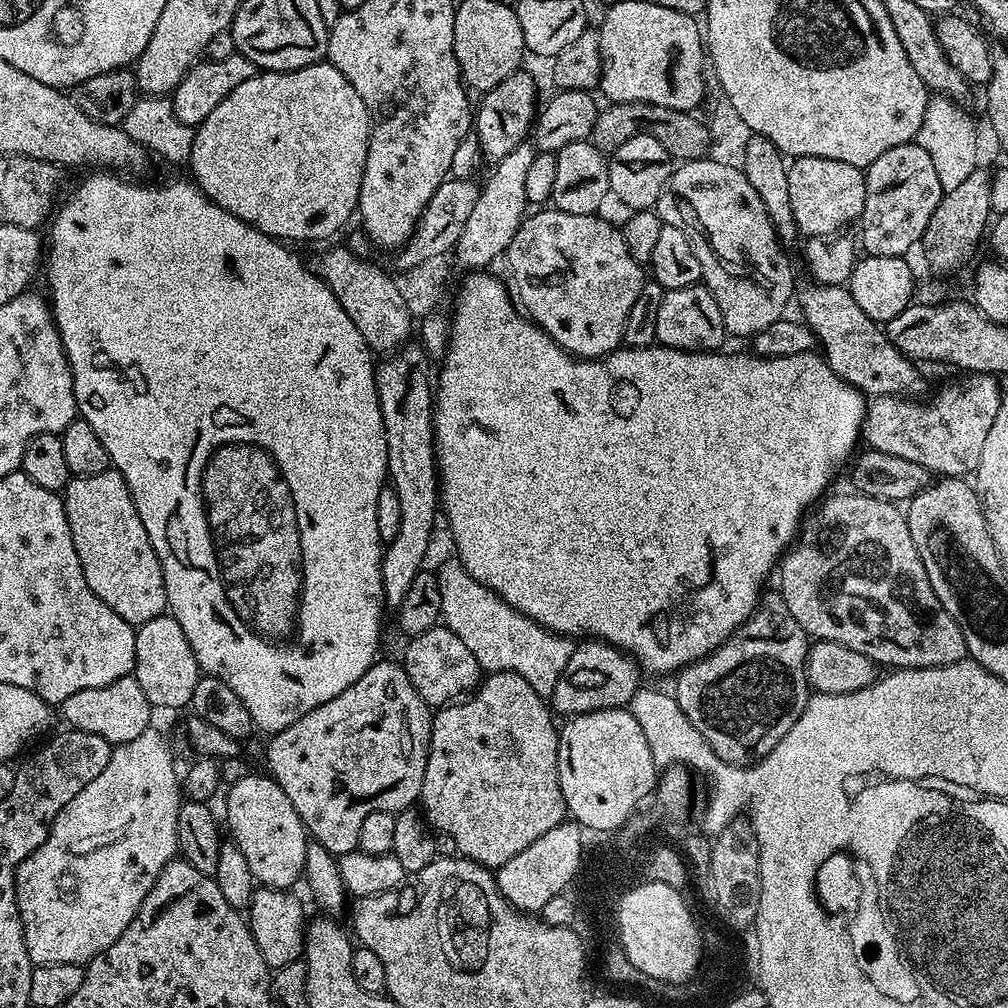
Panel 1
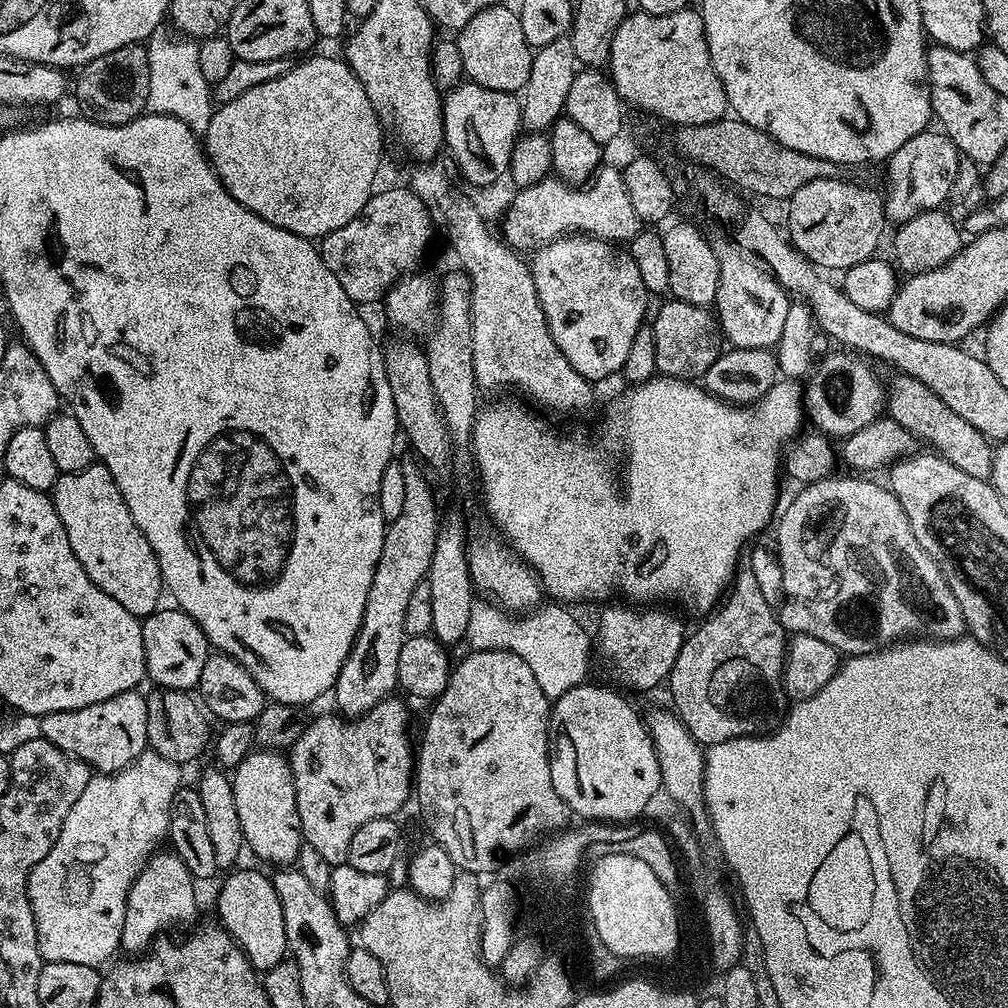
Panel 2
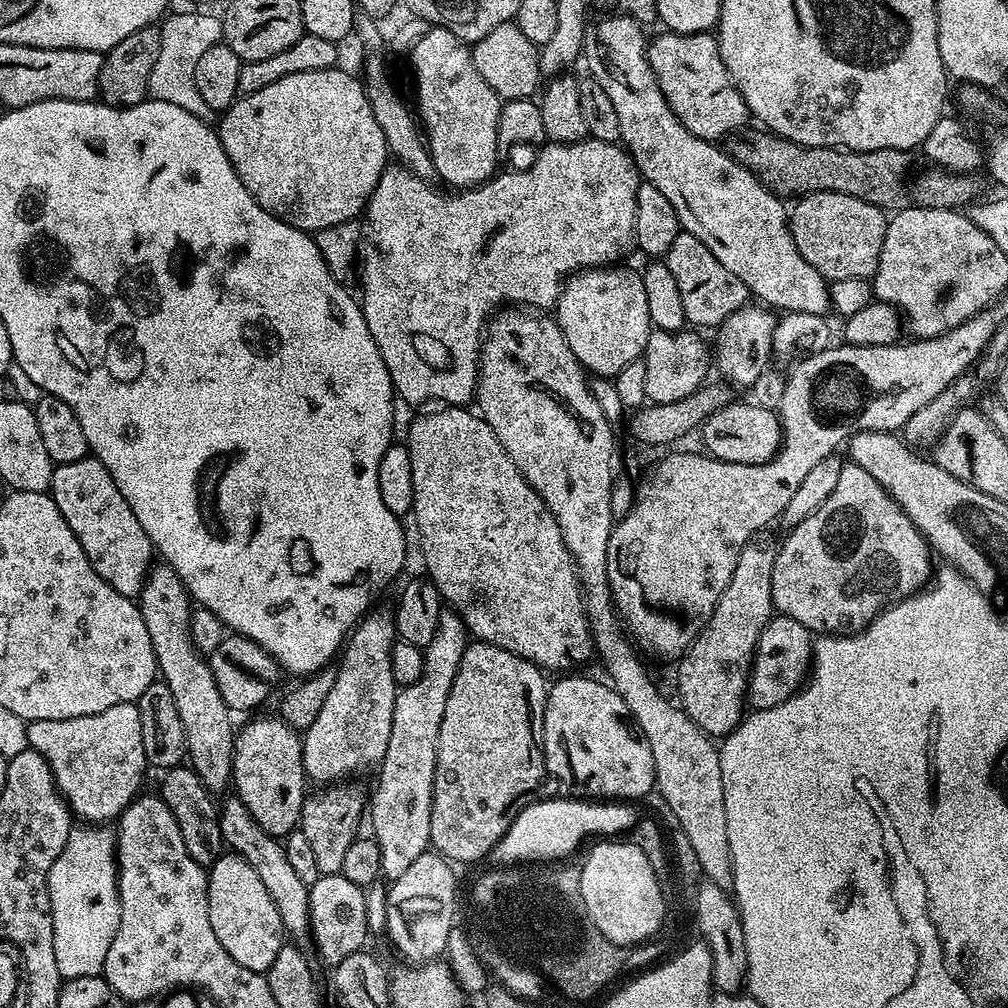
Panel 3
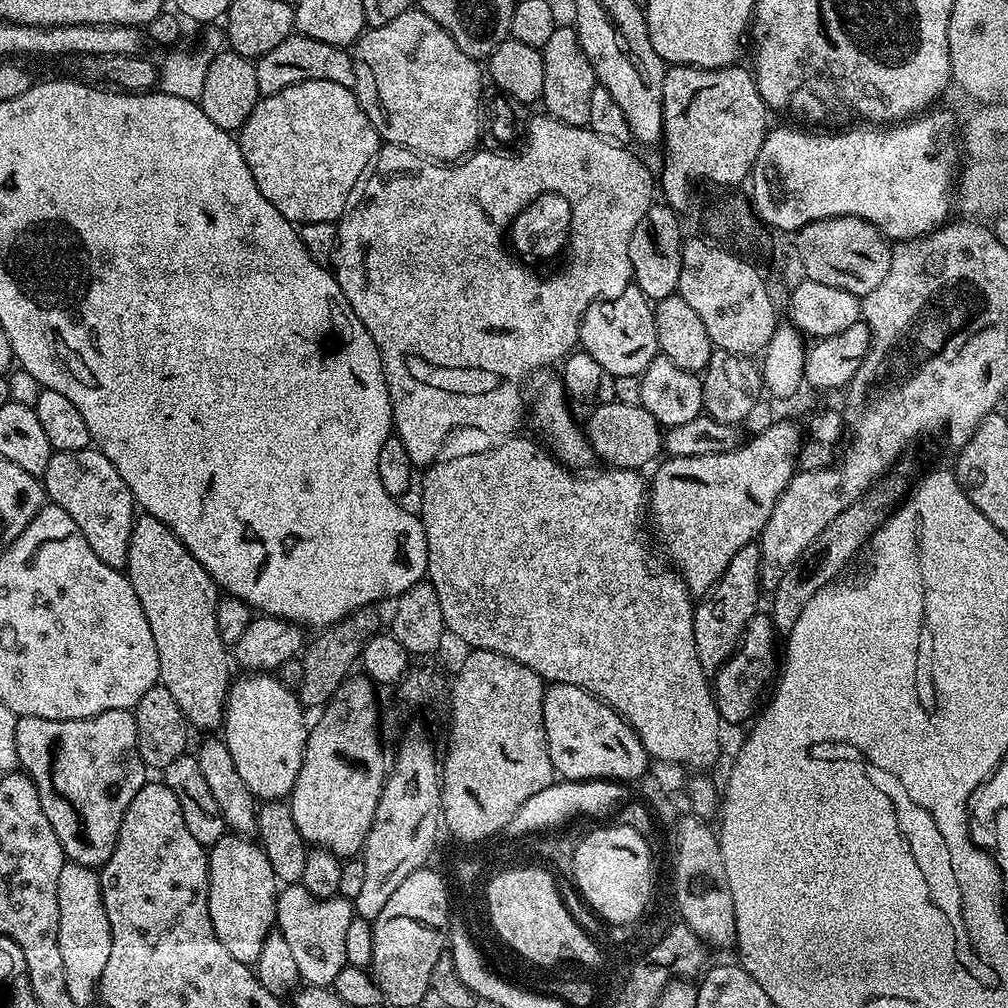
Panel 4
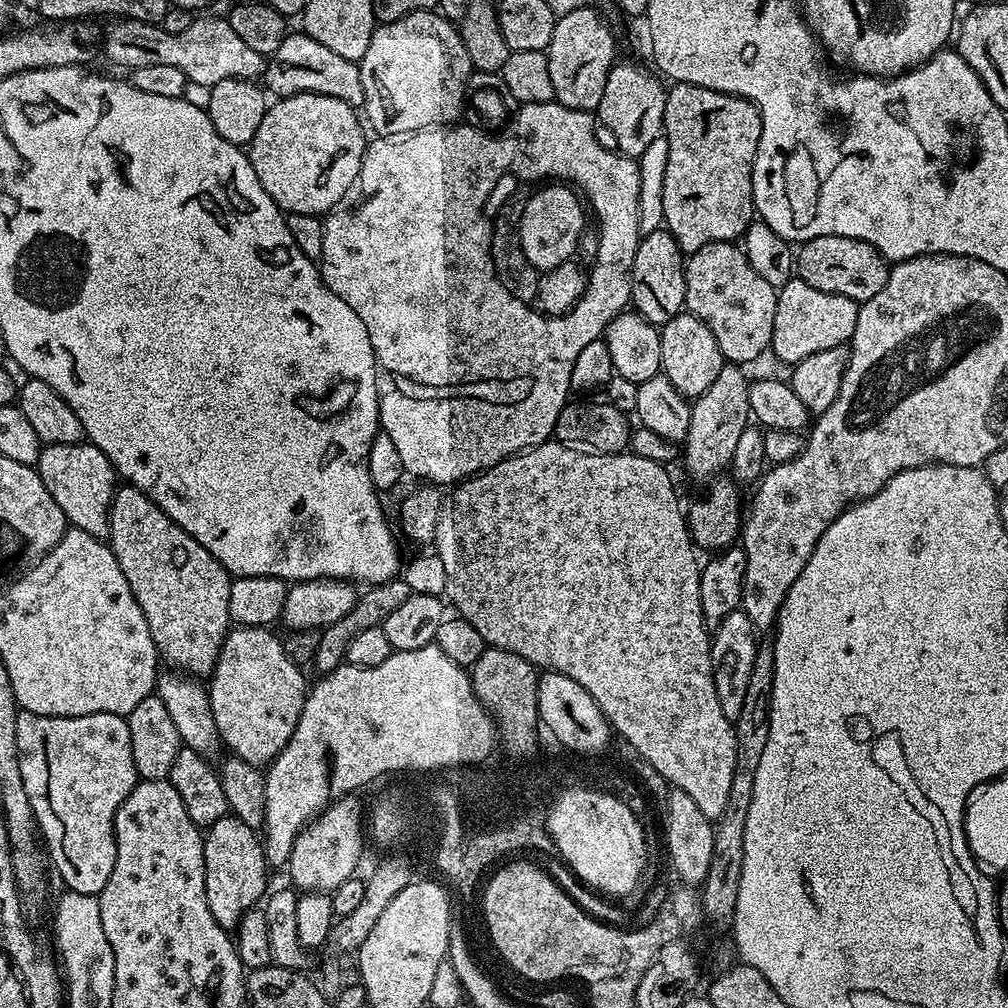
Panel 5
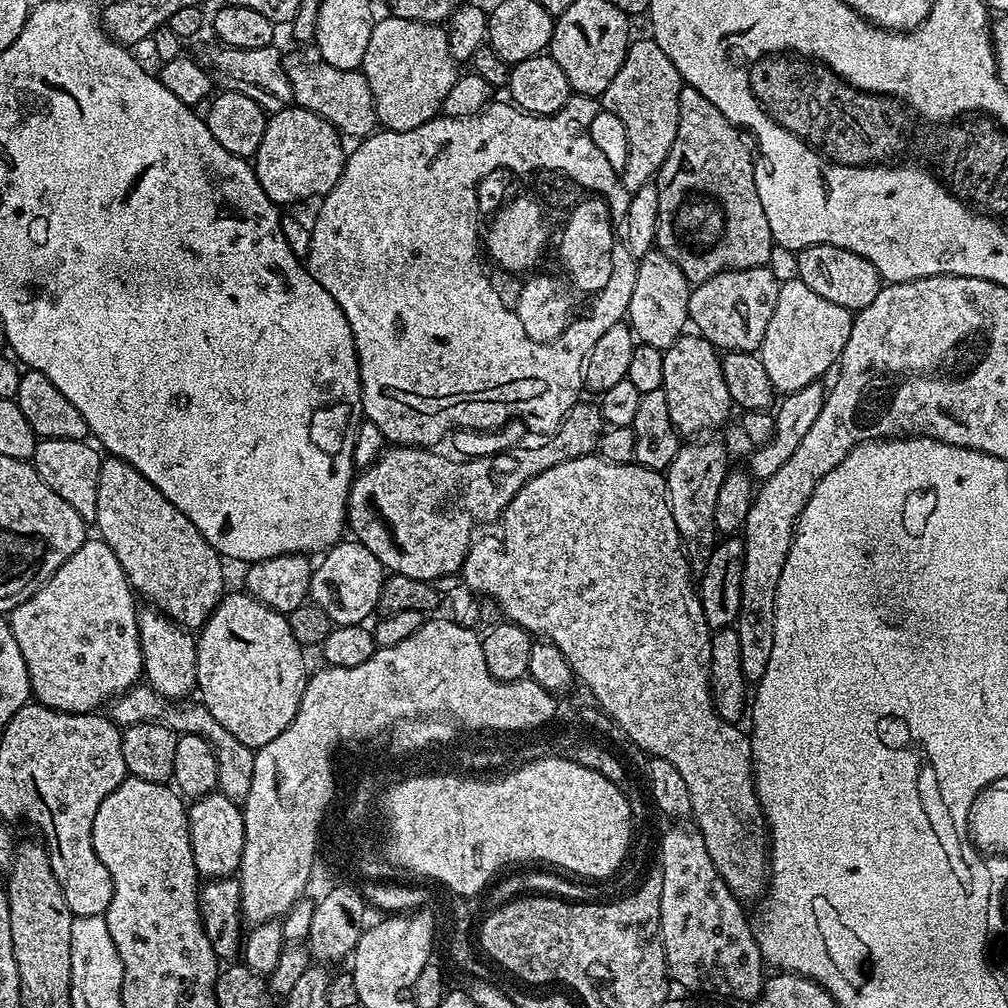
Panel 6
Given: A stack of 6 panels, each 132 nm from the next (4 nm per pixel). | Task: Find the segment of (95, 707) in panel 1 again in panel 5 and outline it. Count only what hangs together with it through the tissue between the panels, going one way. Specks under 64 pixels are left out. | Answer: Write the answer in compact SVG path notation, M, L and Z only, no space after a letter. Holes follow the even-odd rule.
M21 710L18 714L18 766L22 770L30 806L40 823L40 835L51 867L53 864L57 874L64 879L63 887L70 892L99 897L106 882L110 882L110 870L114 870L116 838L112 831L116 811L138 783L127 719L105 712L85 716L43 716Z

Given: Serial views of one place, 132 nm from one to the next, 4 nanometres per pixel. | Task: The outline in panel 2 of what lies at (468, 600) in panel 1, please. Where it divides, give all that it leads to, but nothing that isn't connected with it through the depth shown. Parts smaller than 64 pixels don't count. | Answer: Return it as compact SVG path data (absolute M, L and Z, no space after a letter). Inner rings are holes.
M473 603L471 608L464 639L471 651L502 649L518 654L533 671L538 686L550 702L554 702L562 694L568 693L577 684L585 681L590 654L592 655L592 640L579 620L564 609L567 607L552 604L549 610L540 608L517 616L497 605L483 603Z

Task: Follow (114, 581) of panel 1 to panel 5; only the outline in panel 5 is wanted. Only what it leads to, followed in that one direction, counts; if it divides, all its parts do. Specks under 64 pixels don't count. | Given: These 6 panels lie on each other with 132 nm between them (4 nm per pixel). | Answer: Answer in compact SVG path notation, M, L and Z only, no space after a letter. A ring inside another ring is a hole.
M81 442L79 444L46 444L41 447L40 457L34 467L36 473L42 478L42 486L46 486L46 490L50 490L50 498L54 498L54 502L58 502L58 510L62 510L62 514L68 519L69 525L78 530L86 530L86 534L90 534L94 538L107 541L108 531L110 530L110 514L108 512L112 509L112 494L117 487L118 477L115 470L112 469L111 462L106 458L106 454L102 454L102 450L98 450L93 444L87 442Z

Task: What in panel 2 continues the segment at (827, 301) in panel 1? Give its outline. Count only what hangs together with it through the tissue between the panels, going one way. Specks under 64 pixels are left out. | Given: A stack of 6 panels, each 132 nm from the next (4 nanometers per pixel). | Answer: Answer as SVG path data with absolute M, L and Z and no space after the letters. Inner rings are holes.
M896 374L893 377L892 384L890 380L890 399L886 404L887 415L891 419L897 420L909 434L916 437L917 441L924 443L925 440L929 444L925 444L929 449L935 450L945 460L958 466L958 470L966 470L966 474L974 474L974 478L979 480L988 480L992 475L992 453L994 451L988 437L983 436L978 430L974 430L974 426L970 426L970 422L958 418L958 414L954 414L954 410L950 410L950 406L946 406L946 402L942 402L942 398L938 398L938 394L934 394L934 390L927 388L915 376Z

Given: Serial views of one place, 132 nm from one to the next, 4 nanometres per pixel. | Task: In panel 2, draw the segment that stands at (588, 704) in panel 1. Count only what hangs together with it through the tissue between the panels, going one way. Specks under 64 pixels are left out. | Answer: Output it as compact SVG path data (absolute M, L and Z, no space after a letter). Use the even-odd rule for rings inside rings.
M616 603L601 607L604 609L600 612L600 629L594 632L595 651L600 651L601 658L616 667L616 676L622 683L640 692L648 692L659 684L661 687L672 673L678 650L682 650L686 627L674 613L663 612L663 607Z

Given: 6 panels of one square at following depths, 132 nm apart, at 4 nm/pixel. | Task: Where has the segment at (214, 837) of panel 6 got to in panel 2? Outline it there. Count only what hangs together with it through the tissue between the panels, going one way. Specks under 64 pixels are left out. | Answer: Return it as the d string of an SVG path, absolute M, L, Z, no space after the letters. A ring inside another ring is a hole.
M241 867L227 873L224 885L220 888L220 897L216 900L216 912L219 923L234 938L234 942L246 954L248 961L257 972L263 974L278 966L289 955L288 943L286 942L286 922L282 922L282 902L278 902L278 894L274 890L271 879L267 875L255 872L252 868Z

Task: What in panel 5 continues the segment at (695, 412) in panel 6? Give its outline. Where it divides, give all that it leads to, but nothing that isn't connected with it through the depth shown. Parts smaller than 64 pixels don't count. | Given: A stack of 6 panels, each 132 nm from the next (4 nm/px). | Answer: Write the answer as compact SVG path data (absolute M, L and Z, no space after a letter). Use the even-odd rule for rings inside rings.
M687 310L662 325L660 345L662 374L672 383L674 390L689 398L706 394L706 390L710 390L713 385L714 378L718 378L718 370L722 370L726 363L722 350L718 350L714 334L710 334L710 326L706 326L706 322L702 322Z

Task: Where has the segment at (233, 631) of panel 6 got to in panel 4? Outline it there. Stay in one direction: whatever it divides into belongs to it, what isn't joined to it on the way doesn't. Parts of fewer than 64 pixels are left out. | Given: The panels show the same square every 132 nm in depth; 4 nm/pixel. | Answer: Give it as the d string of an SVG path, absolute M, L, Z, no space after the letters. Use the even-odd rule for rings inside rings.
M244 674L228 689L228 706L224 709L222 739L230 750L230 758L234 758L234 766L238 769L242 782L250 786L257 801L284 800L291 797L292 787L298 778L298 770L302 770L304 747L308 741L309 725L304 725L305 709L299 695L292 691L272 674Z

